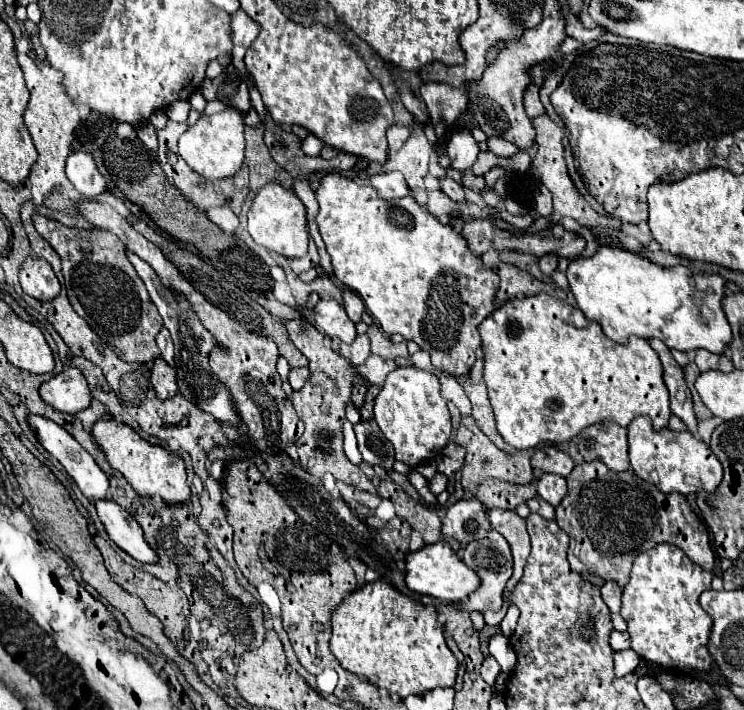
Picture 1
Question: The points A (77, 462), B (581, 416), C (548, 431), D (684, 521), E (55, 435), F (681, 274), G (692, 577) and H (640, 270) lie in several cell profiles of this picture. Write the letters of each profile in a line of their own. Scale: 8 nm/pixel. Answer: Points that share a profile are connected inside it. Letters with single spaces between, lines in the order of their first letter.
A E
B C
D
F H
G

